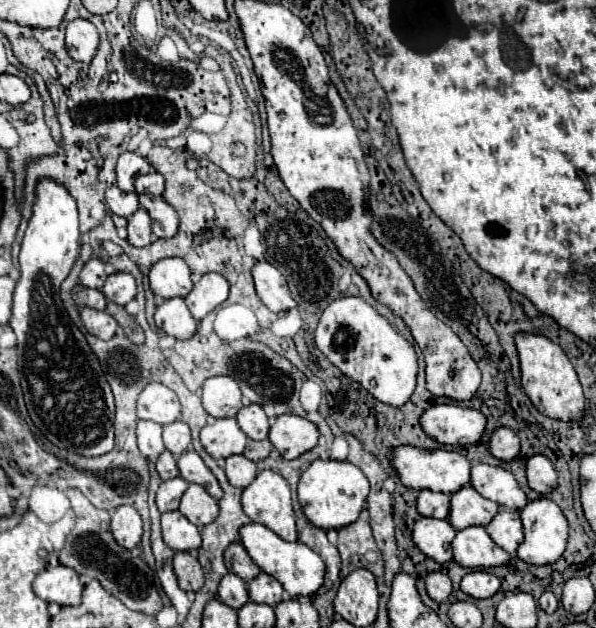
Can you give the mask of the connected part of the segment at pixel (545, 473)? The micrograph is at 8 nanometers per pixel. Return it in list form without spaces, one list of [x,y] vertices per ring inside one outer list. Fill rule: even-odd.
[[[536,454],[536,456],[530,456],[528,462],[526,462],[526,478],[528,478],[528,486],[534,490],[534,492],[540,492],[540,494],[548,494],[556,488],[556,470],[552,466],[552,462],[542,456],[542,454]]]

